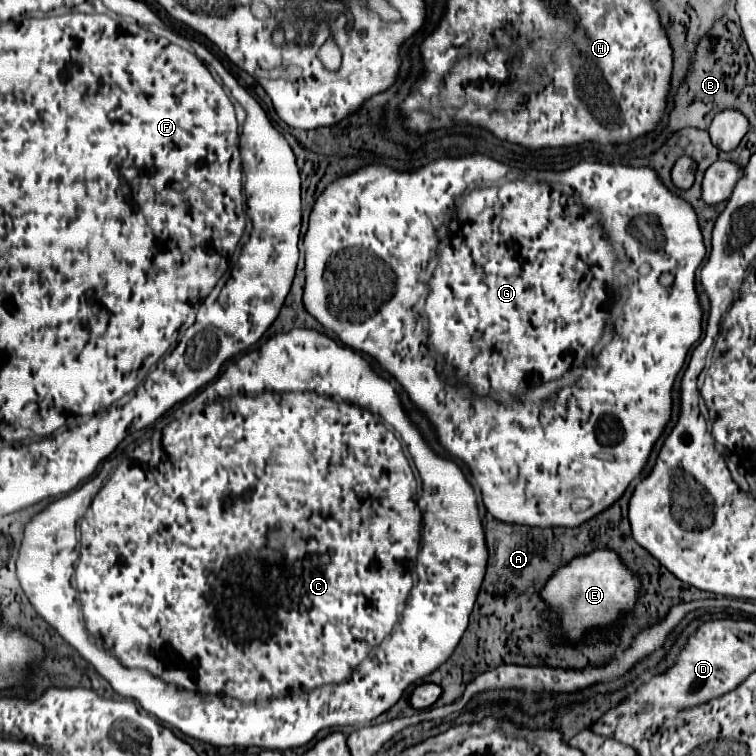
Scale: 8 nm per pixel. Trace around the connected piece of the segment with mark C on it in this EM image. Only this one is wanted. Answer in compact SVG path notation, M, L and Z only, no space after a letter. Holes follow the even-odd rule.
M293 329L293 331L289 331L289 333L281 333L281 335L275 335L275 337L271 337L271 339L269 339L269 341L267 341L267 343L263 343L263 345L261 345L261 347L259 347L259 349L255 349L255 351L249 351L249 353L247 353L247 355L243 355L243 357L241 357L241 359L237 359L237 361L233 361L233 363L231 363L231 365L229 365L229 367L227 367L227 371L225 371L225 373L223 373L223 375L221 375L221 377L219 377L219 379L217 379L217 381L215 381L215 383L211 383L211 385L207 385L207 387L205 387L205 389L203 389L203 391L201 391L201 393L197 393L197 395L195 395L195 397L193 397L193 399L189 399L189 401L185 401L185 403L181 403L181 405L179 405L179 407L177 407L177 409L175 409L175 411L173 411L173 413L171 413L171 415L165 415L165 417L163 417L163 419L161 419L161 421L159 421L159 429L157 429L157 425L155 425L155 427L151 427L151 429L149 429L149 435L147 435L147 437L143 437L143 439L141 439L141 443L139 443L139 445L137 445L137 447L135 447L135 449L133 449L133 451L131 451L131 453L123 453L123 455L121 455L121 457L119 457L119 459L117 459L117 465L115 465L115 463L113 463L113 467L111 467L111 471L107 471L107 469L105 469L105 471L101 471L101 473L103 473L103 475L105 475L105 479L103 479L103 480L102 480L102 482L97 482L97 477L95 477L95 479L94 479L94 478L91 478L91 479L90 479L90 480L88 480L88 481L87 481L87 483L84 483L84 484L83 484L83 487L79 487L79 489L75 489L75 491L73 491L73 493L69 493L69 495L65 495L65 497L61 497L61 499L57 499L57 501L53 501L53 503L51 503L51 505L49 505L49 507L45 507L45 509L43 509L43 511L41 511L41 513L37 513L37 515L35 515L35 517L33 517L33 519L31 519L31 523L29 523L29 525L27 525L27 527L25 527L25 539L23 539L23 545L21 545L21 551L19 551L19 559L17 559L17 577L19 577L19 581L21 581L21 587L23 587L23 591L25 591L25 595L27 595L27 599L29 599L29 601L31 601L31 605L33 605L33 607L35 607L35 611L37 611L37 613L39 613L39 615L41 615L41 617L43 617L43 619L45 619L45 621L47 621L47 623L49 623L49 625L51 625L51 627L53 627L53 629L55 629L55 631L57 631L57 633L59 633L59 635L61 635L61 637L63 637L63 639L65 639L65 641L67 641L67 643L69 643L69 645L73 645L73 647L75 647L75 649L77 649L77 651L79 651L79 653L81 653L81 655L83 655L83 657L85 657L85 659L87 659L87 661L89 661L89 663L91 663L91 665L93 665L93 667L95 667L95 669L97 669L97 671L99 671L99 675L101 675L101 677L105 677L105 679L107 679L107 681L109 681L109 683L111 683L111 687L113 687L113 689L115 689L115 691L117 691L117 693L119 693L119 695L121 695L121 697L127 697L127 699L135 699L135 701L137 701L137 703L139 703L139 705L141 705L141 707L143 707L143 711L147 711L147 713L151 713L151 715L153 715L153 717L157 717L157 719L159 719L159 721L161 721L161 723L165 723L165 725L171 725L171 727L175 727L175 729L179 729L179 731L183 731L183 733L185 733L185 735L189 735L189 737L193 737L193 739L199 739L199 741L205 741L205 743L211 743L211 745L215 745L215 747L221 747L221 745L225 745L225 747L231 747L231 745L239 745L239 747L259 747L259 749L277 749L277 751L285 751L285 749L291 749L291 747L301 747L301 745L305 745L305 743L309 743L309 741L311 741L311 739L313 739L313 737L315 737L315 733L317 733L317 731L321 731L321 729L333 729L333 727L345 727L345 725L365 725L365 723L369 723L369 721L371 721L371 719L375 719L375 717L377 717L377 715L381 715L381 713L383 713L383 711L387 711L387 709L389 709L389 707L391 707L391 705L393 705L393 703L395 703L395 701L397 701L397 699L399 699L399 697L401 697L401 693L403 693L403 691L405 691L405 689L407 689L407 687L409 687L409 685L411 685L411 683L415 683L415 681L419 681L419 679L423 679L423 677L427 677L427 675L429 675L429 673L433 673L433 671L435 671L435 669L437 669L437 667L439 667L439 665L441 665L441 663L443 663L443 661L447 661L447 659L449 659L449 655L451 655L451 653L453 653L453 649L455 649L455 647L457 647L457 643L459 643L459 639L461 639L461 635L463 635L463 633L465 633L465 629L467 629L467 623L469 623L469 615L471 615L471 609L473 609L473 603L475 603L475 597L477 597L477 593L479 593L479 587L481 587L481 581L483 581L483 575L485 575L485 565L487 565L487 547L485 547L485 535L483 535L483 527L481 527L481 519L479 519L479 513L477 513L477 499L475 499L475 491L473 491L473 487L471 487L471 485L469 485L469 481L467 481L467 479L465 479L465 475L463 475L463 471L461 471L461 467L459 467L459 465L457 465L457 463L455 463L455 461L453 461L453 459L447 459L447 457L439 457L439 455L435 455L435 453L433 453L433 451L431 451L431 447L429 447L429 445L427 445L427 443L425 443L425 441L423 441L423 437L421 437L421 433L419 433L419 431L417 431L417 429L415 429L415 427L413 427L413 425L411 425L411 421L409 421L409 417L407 417L407 415L405 415L405 411L403 411L403 407L401 407L401 403L399 403L399 397L397 397L397 393L395 393L395 389L393 389L393 385L391 385L391 383L389 383L389 381L385 381L385 379L381 379L381 377L379 377L379 375L377 375L377 373L375 373L375 371L373 371L373 369L371 369L371 365L369 365L369 363L367 363L367 361L365 361L365 359L363 359L363 357L361 357L361 355L359 355L359 353L355 353L355 351L353 351L353 349L349 349L349 347L345 347L345 345L343 345L343 343L339 343L339 341L335 341L335 339L329 339L329 337L327 337L327 335L321 335L321 333L317 333L317 331L311 331L311 329ZM295 391L297 391L297 393L303 393L303 391L319 391L319 393L323 393L323 395L329 395L329 397L337 397L337 399L325 399L325 397L323 397L323 395L297 395L297 393L295 393ZM373 413L379 413L379 415L381 415L381 417L383 417L383 419L385 419L385 421L387 421L387 423L389 423L389 425L393 425L393 427L395 427L395 431L399 431L399 433L401 433L401 438L402 438L402 439L403 439L403 443L405 443L405 447L407 447L407 451L409 451L409 457L411 457L411 459L413 459L413 463L415 463L415 467L417 467L417 471L419 471L419 477L421 477L421 485L422 485L422 490L421 490L421 492L420 492L420 493L419 493L419 495L418 495L418 499L417 499L417 493L415 493L415 489L417 489L417 481L415 481L415 475L413 475L413 471L411 471L411 467L409 467L409 461L407 461L407 457L405 457L405 455L403 455L403 451L401 451L401 445L399 445L399 441L397 441L397 439L395 439L395 435L393 435L393 433L391 433L391 431L389 431L389 429L385 429L385 425L383 425L383 423L381 423L381 421L379 421L379 417L377 417L377 415L373 415ZM79 519L81 519L81 525L79 525L79 527L81 527L81 551L79 551L79 557L77 557L77 537L75 537L75 527L77 527L77 521L79 521ZM413 559L415 559L415 571L417 571L417 583L415 583L415 585L413 585Z

